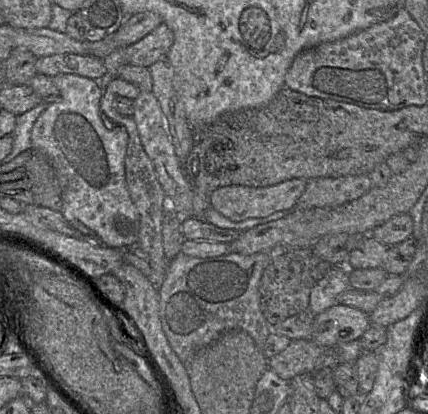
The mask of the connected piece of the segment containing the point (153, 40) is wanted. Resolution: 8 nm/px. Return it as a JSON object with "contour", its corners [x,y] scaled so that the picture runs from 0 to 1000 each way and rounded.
{"contour":[[[379,56],[339,89],[294,116],[297,150],[348,164],[371,143],[388,138],[404,101],[404,77]]]}

